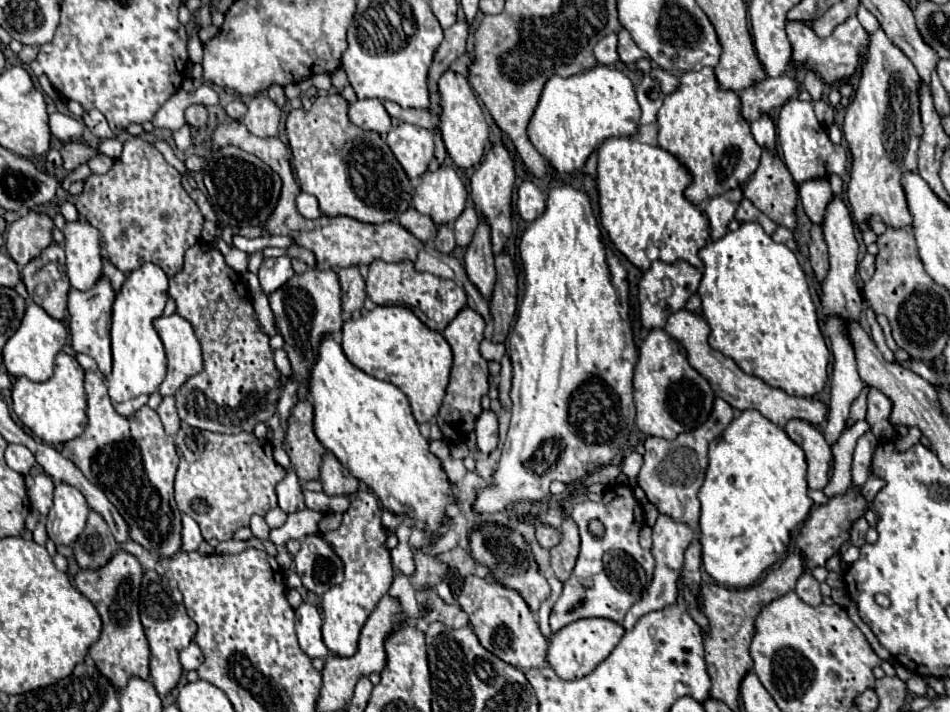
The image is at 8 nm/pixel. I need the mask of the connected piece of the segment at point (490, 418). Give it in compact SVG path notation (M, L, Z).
M489 409L483 411L475 423L477 447L483 453L491 453L497 447L497 415Z

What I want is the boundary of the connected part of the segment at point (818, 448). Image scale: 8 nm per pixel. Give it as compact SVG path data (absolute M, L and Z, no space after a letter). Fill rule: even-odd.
M793 419L785 425L787 435L803 447L805 455L807 455L807 483L809 489L823 489L829 483L831 477L831 469L833 469L833 455L831 455L831 447L825 441L823 433L819 433L813 425L809 425L807 421L801 419Z

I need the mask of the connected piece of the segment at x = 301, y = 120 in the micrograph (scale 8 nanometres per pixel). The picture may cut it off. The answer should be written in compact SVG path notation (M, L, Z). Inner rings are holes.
M321 93L311 111L293 109L287 115L287 137L301 191L315 195L327 217L347 215L361 223L399 221L409 209L415 187L387 143L371 131L361 131L347 117L349 103L339 93Z

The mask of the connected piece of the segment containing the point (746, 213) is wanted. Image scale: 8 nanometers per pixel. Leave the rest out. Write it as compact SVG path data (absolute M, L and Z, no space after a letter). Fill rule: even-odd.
M747 197L741 199L741 203L739 203L737 211L735 211L735 219L741 221L741 223L745 223L745 221L755 221L755 223L759 223L759 225L765 229L767 235L773 235L775 229L777 229L777 225L775 225L765 213L761 213Z

